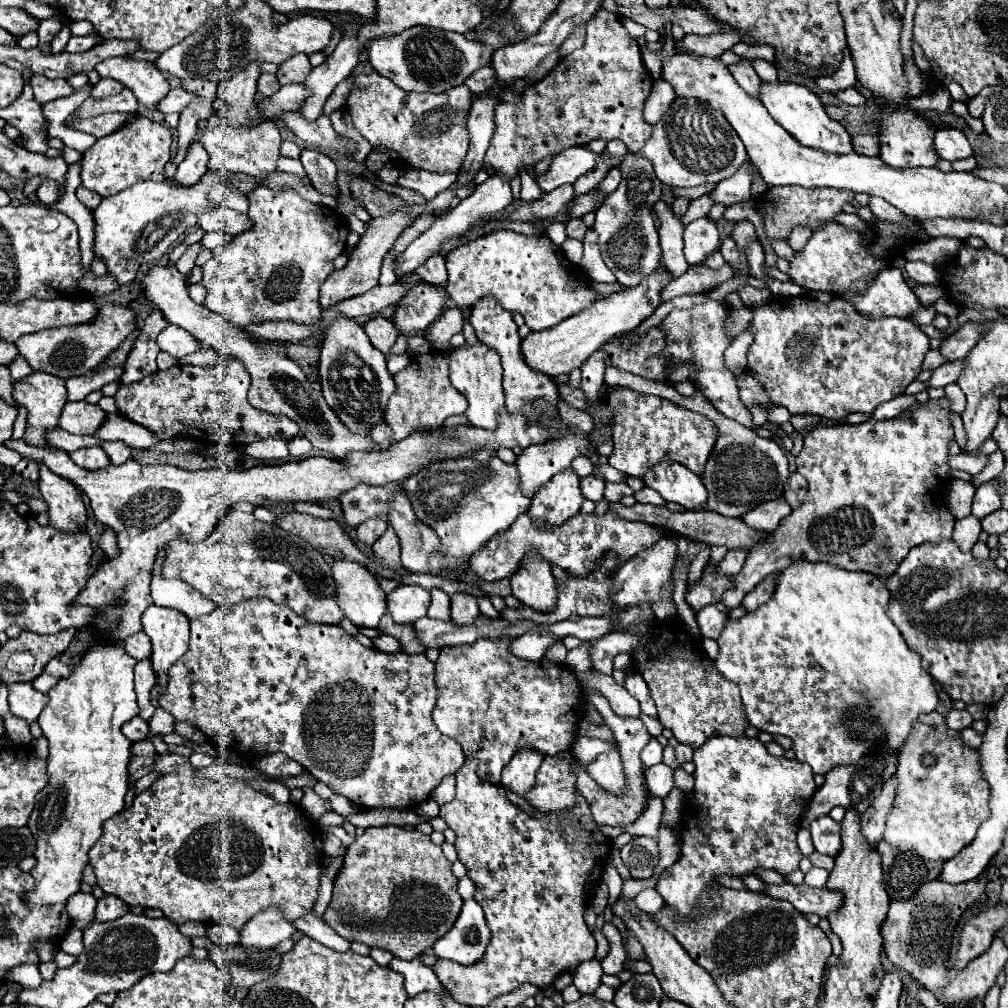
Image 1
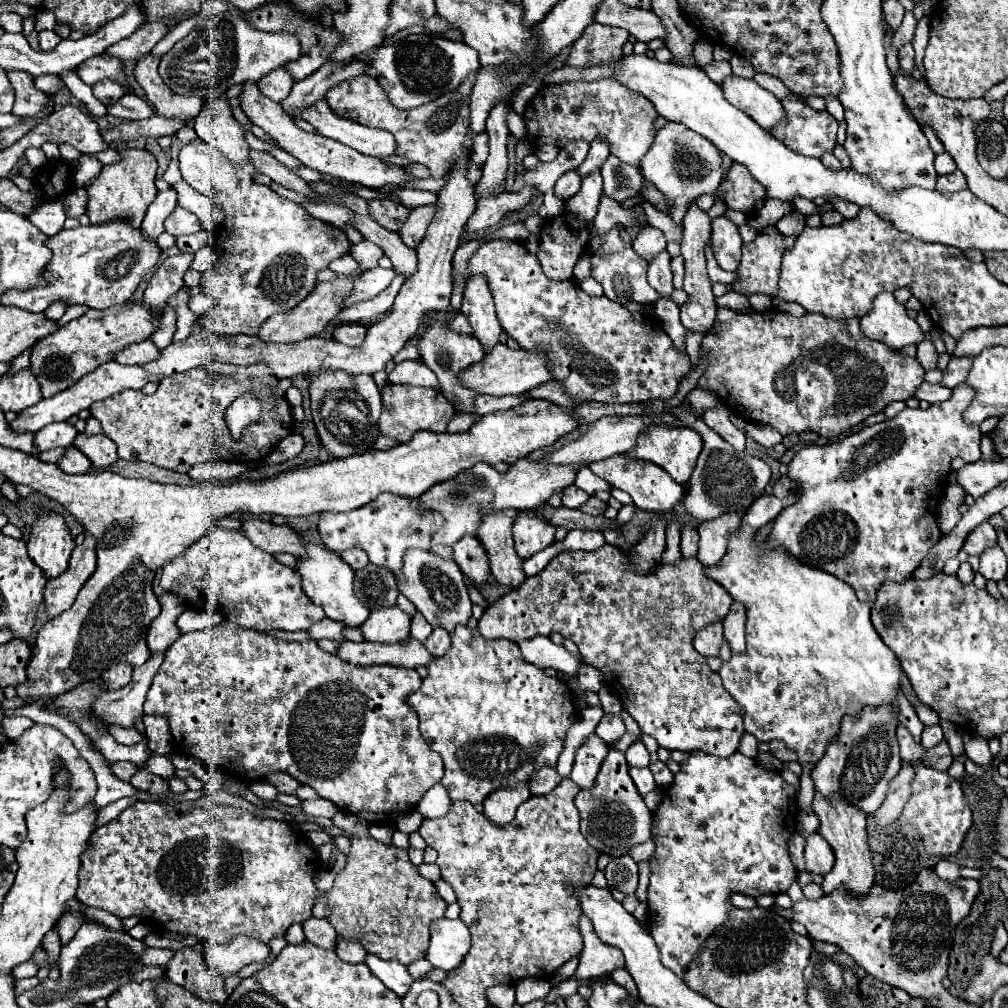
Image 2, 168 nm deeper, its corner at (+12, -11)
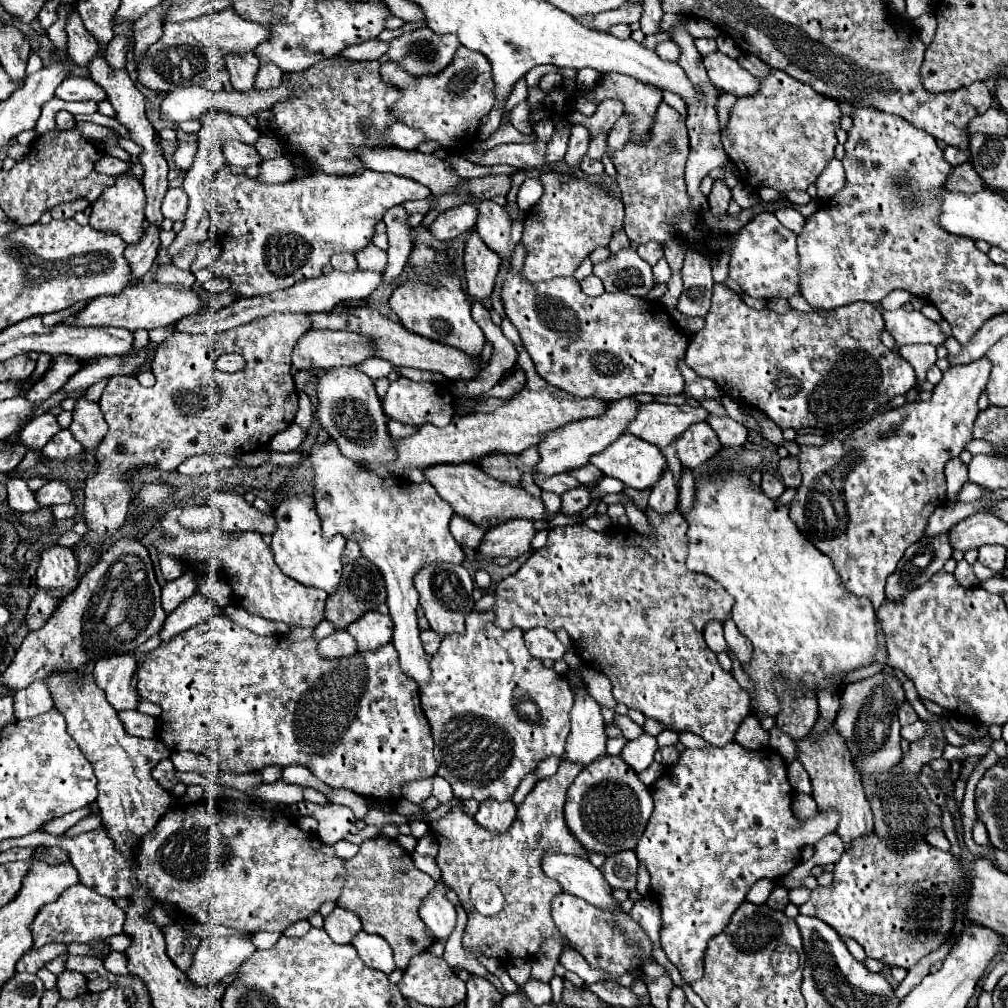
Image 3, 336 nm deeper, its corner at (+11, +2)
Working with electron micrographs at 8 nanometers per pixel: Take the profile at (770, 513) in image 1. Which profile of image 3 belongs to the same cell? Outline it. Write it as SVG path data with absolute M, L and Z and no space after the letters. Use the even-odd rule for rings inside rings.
M763 473L763 481L761 481L761 489L769 499L779 499L779 495L785 491L783 483L771 475L771 473Z

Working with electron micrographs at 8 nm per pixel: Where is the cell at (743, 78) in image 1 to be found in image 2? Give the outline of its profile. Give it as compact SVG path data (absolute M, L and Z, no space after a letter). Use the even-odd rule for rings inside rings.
M712 60L706 68L704 68L704 72L716 82L716 84L720 84L726 76L730 76L732 74L732 70L730 70L730 64L728 62L716 62L716 60Z

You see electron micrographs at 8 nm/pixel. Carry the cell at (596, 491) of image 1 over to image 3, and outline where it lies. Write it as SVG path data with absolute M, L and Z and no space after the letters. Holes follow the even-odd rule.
M561 473L561 475L553 475L553 477L541 477L537 475L535 483L541 487L541 489L547 489L547 491L553 491L557 495L563 495L565 491L569 489L575 489L577 485L581 485L573 475L569 473Z

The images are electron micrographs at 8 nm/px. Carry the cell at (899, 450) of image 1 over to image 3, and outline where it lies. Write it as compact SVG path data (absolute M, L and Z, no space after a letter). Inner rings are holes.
M987 357L969 365L949 367L941 383L935 385L929 401L905 403L879 413L869 423L855 429L851 437L799 449L797 459L803 483L791 501L791 519L797 529L835 563L845 587L857 597L867 597L875 609L879 609L885 599L885 579L895 571L905 549L925 535L931 513L947 501L943 469L949 459L959 457L965 445L973 441L973 423L979 413L977 399L987 385L989 371L991 363Z

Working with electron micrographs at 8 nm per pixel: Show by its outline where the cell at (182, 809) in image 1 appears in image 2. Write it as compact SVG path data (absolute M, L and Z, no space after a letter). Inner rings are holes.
M136 802L132 806L128 806L116 820L108 822L106 826L100 826L96 832L92 832L88 848L80 854L80 886L78 886L78 900L84 902L86 906L92 908L100 908L106 910L118 918L128 918L128 916L138 916L144 920L152 920L158 922L164 930L172 932L172 930L192 930L192 932L180 932L184 936L196 936L200 940L206 940L210 944L228 944L232 942L236 936L248 936L248 938L256 938L264 944L268 944L268 940L276 938L276 936L284 936L286 930L292 924L302 924L304 920L308 920L312 916L312 906L316 902L316 886L314 886L314 876L316 872L322 870L322 862L318 858L316 848L310 844L310 840L306 838L306 834L298 834L288 822L284 820L274 820L274 818L266 818L242 808L234 808L234 806L220 806L220 804L208 804L204 808L190 808L186 812L176 812L172 806L168 804L144 804L144 802Z

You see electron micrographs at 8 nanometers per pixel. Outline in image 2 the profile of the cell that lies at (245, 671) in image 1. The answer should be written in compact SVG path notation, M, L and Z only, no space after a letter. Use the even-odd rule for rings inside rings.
M224 620L212 628L198 630L198 632L188 632L182 634L166 652L164 664L160 666L158 674L152 680L152 686L146 694L144 702L144 714L162 714L170 722L170 732L174 738L176 748L180 754L194 756L208 764L210 768L226 772L226 758L228 758L228 770L230 774L254 782L262 780L268 774L274 772L286 772L300 780L302 784L312 786L322 798L334 802L340 810L356 814L370 824L392 824L392 820L400 812L410 812L416 808L418 800L424 796L426 790L430 790L442 776L444 776L444 764L440 760L440 754L430 750L428 744L424 742L420 730L418 730L418 716L416 712L408 706L408 696L420 688L422 680L416 670L412 668L402 668L402 666L392 666L392 664L382 664L382 666L356 666L340 660L334 654L328 654L318 648L314 640L306 642L284 642L278 638L272 638L268 634L256 632L256 630L246 630L240 628L238 624L232 624L230 620Z

